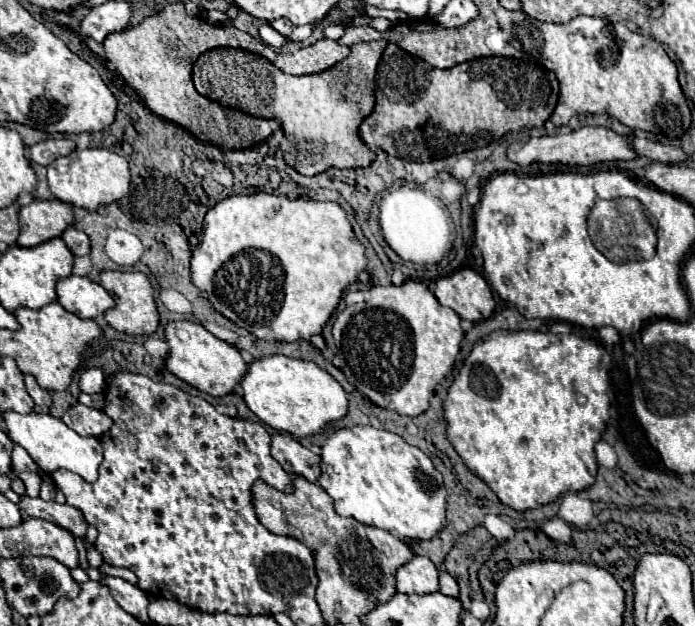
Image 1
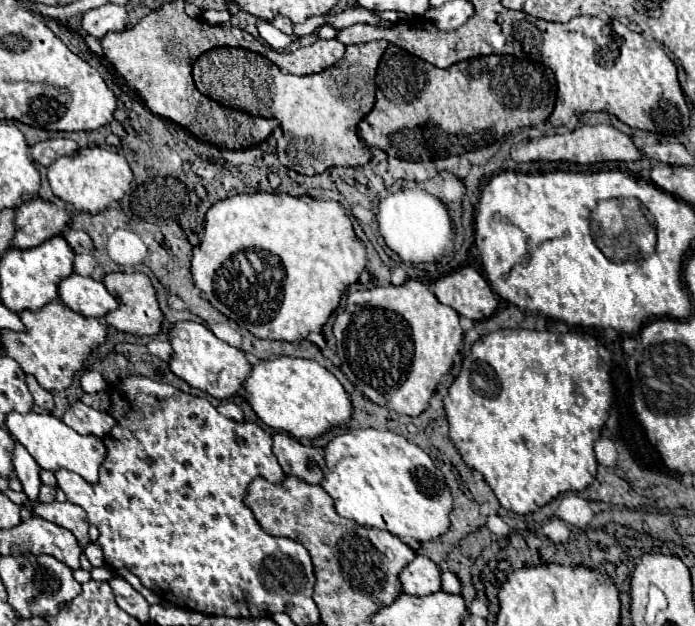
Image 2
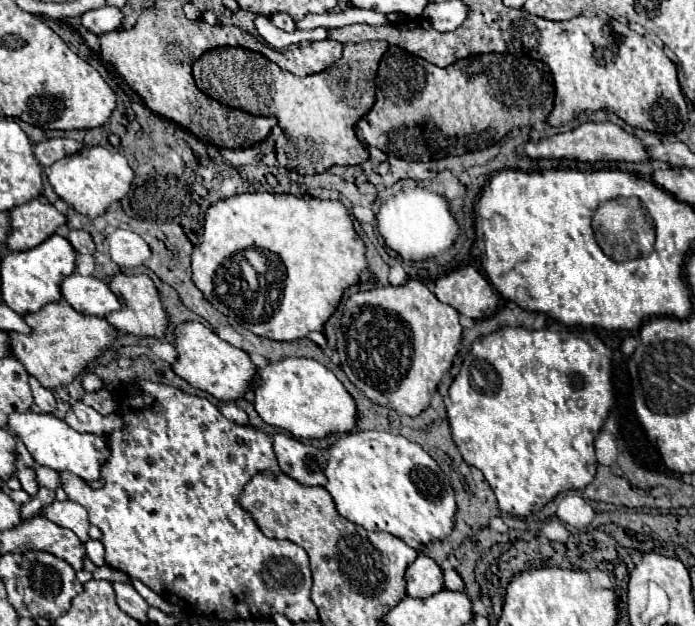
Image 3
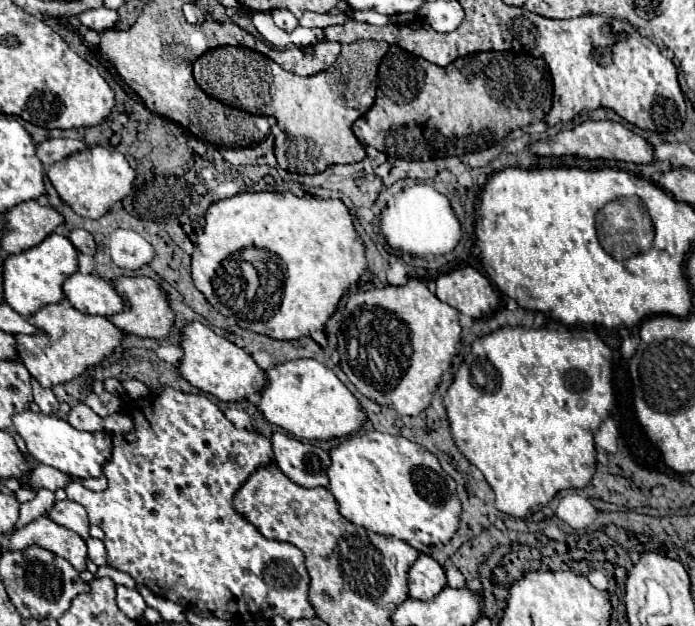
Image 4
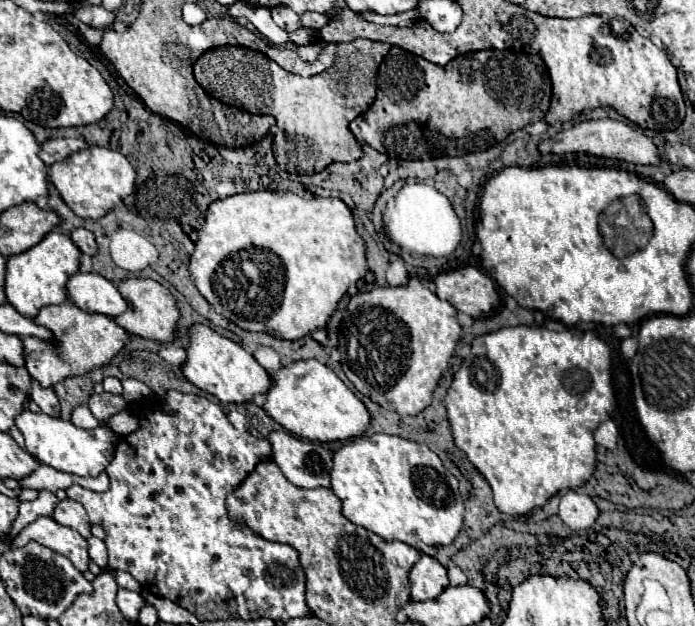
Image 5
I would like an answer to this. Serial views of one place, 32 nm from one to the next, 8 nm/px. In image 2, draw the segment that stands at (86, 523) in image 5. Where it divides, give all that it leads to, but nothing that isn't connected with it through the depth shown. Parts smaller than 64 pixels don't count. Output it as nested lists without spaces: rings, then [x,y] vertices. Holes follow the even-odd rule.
[[[50,502],[50,504],[36,504],[34,514],[40,518],[46,518],[66,530],[70,530],[78,542],[82,546],[86,546],[88,540],[88,520],[86,520],[86,512],[72,504],[72,502]]]

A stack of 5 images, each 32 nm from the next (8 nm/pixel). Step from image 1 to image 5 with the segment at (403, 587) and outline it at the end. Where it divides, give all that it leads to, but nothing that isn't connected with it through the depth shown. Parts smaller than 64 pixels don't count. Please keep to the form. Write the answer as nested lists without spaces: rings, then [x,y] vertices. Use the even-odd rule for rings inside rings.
[[[422,554],[422,558],[410,570],[412,598],[418,602],[438,598],[446,586],[448,586],[446,568],[436,558]]]

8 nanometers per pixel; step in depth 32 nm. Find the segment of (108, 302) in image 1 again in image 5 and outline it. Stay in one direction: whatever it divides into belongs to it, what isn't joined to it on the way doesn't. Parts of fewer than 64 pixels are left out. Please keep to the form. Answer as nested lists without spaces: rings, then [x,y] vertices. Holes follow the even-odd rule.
[[[90,272],[90,274],[74,274],[68,284],[68,296],[70,300],[86,310],[86,312],[94,312],[94,314],[106,314],[106,316],[120,316],[122,312],[128,310],[128,302],[126,298],[118,292],[116,284],[106,280],[104,276]]]

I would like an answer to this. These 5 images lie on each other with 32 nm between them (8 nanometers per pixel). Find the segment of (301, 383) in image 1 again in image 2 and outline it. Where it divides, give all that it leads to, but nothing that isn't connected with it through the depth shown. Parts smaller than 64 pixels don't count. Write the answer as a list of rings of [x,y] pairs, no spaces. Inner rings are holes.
[[[288,356],[266,360],[252,368],[244,388],[250,394],[252,410],[264,424],[286,430],[296,438],[318,438],[330,428],[348,428],[352,420],[352,402],[344,386],[316,360]]]

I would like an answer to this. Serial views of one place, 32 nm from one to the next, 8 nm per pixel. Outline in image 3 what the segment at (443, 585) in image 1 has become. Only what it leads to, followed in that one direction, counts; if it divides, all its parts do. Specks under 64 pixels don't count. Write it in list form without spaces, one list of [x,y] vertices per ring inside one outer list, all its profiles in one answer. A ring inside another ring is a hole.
[[[450,562],[442,564],[442,570],[444,570],[444,586],[448,590],[464,590],[464,582],[458,576],[458,572],[454,572],[454,568],[450,568]]]

